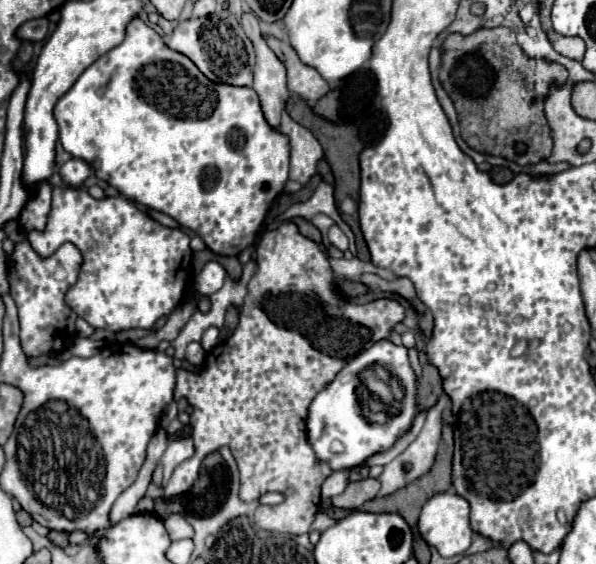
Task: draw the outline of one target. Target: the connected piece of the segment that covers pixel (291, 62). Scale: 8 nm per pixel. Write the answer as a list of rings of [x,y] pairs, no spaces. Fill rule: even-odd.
[[[269,39],[267,43],[287,69],[287,89],[291,93],[305,101],[319,101],[329,91],[329,83],[313,67],[303,65],[287,41]]]

